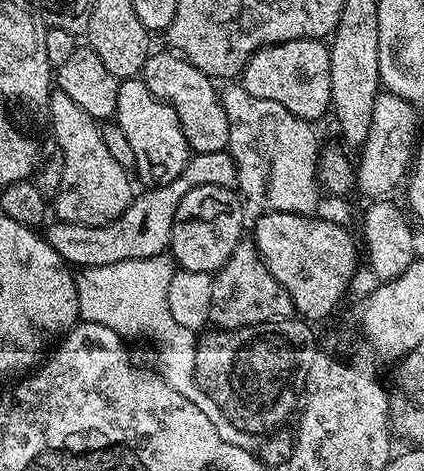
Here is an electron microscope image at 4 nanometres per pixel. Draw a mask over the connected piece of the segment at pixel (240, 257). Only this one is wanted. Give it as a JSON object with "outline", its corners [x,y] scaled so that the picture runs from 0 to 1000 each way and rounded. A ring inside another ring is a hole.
{"outline":[[[590,507],[566,510],[540,539],[540,556],[502,586],[502,641],[495,686],[517,701],[575,696],[599,688],[642,688],[646,679],[684,679],[698,669],[677,618],[644,590]]]}

